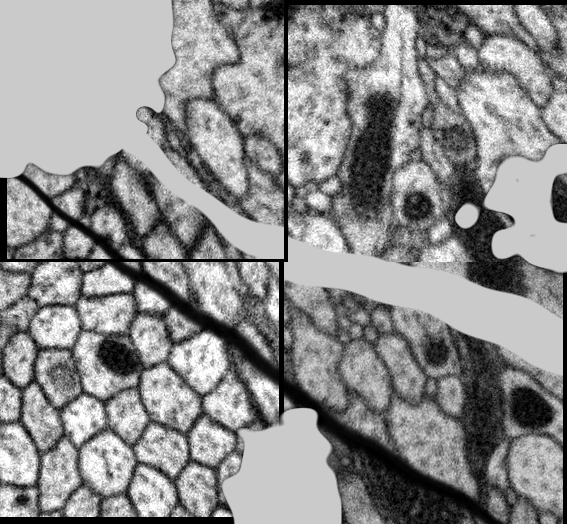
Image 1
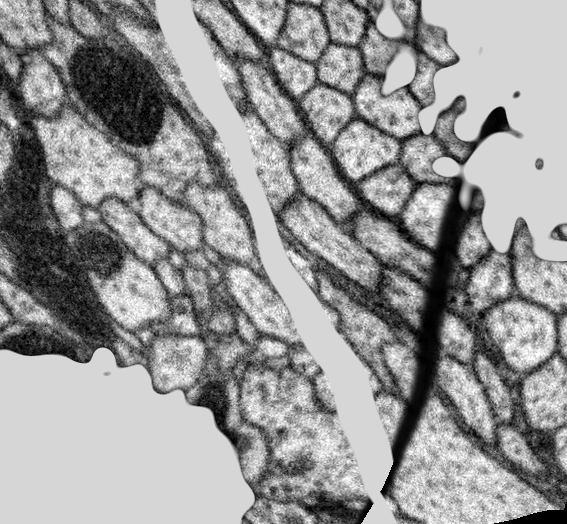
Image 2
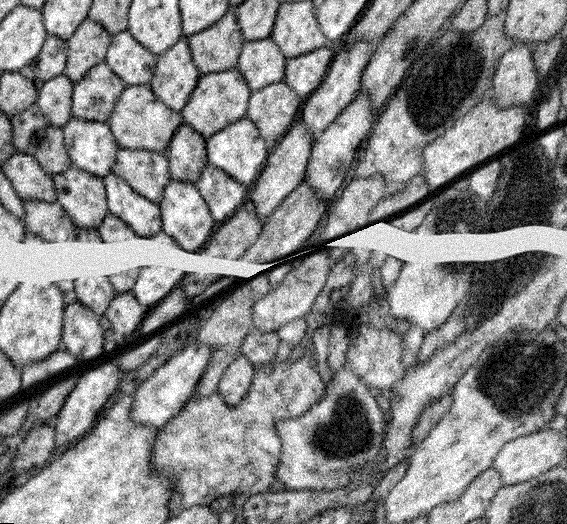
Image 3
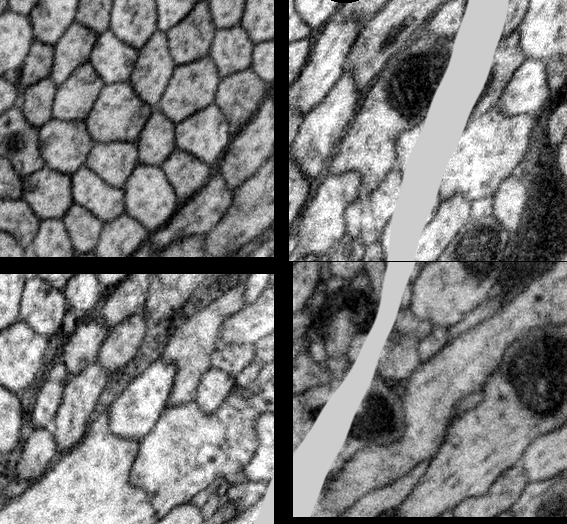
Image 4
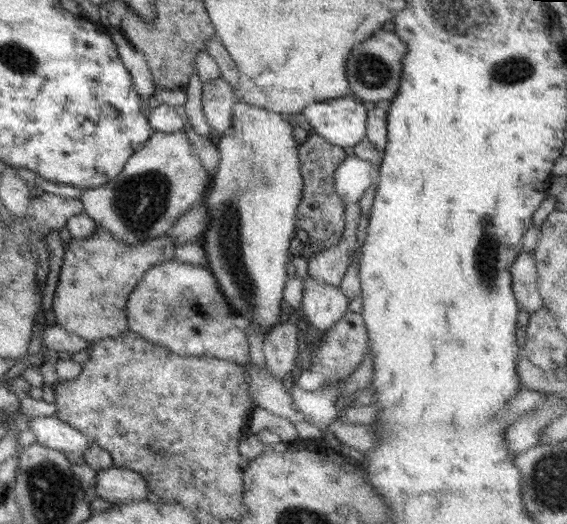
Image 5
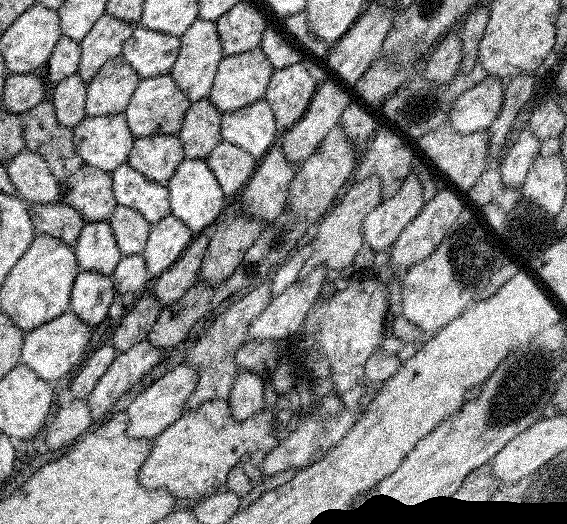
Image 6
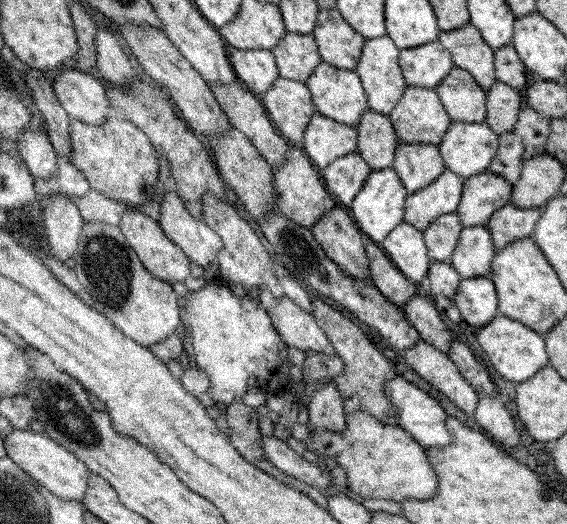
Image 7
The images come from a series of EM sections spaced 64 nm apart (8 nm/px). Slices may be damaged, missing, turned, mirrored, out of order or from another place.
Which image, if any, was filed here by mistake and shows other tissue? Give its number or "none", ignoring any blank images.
5

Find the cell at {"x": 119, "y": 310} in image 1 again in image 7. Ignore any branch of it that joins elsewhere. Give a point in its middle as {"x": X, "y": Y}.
{"x": 418, "y": 165}

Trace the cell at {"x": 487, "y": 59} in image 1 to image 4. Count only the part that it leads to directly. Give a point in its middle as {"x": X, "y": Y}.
{"x": 500, "y": 499}

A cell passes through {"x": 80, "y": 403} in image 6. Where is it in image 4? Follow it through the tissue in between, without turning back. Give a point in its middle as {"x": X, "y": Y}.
{"x": 37, "y": 454}

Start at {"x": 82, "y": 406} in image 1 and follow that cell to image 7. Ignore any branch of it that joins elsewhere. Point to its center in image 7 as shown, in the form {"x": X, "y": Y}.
{"x": 424, "y": 66}

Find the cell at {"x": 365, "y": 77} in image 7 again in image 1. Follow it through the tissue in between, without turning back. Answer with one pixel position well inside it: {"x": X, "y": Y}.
{"x": 127, "y": 416}

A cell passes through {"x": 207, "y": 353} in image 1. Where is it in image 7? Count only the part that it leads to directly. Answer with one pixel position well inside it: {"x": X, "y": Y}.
{"x": 324, "y": 140}

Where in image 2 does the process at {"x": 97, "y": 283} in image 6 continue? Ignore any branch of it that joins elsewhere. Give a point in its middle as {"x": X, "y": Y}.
{"x": 489, "y": 282}

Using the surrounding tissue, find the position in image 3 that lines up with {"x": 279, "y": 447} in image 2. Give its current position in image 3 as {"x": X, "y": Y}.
{"x": 275, "y": 442}

